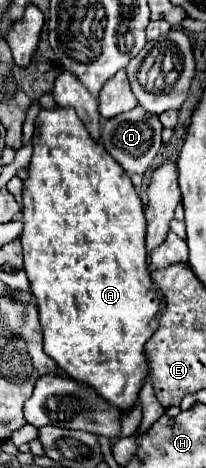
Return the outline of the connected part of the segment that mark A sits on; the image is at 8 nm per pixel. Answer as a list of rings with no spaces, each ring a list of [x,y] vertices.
[[[53,108],[37,114],[35,136],[31,138],[33,158],[23,180],[23,260],[37,298],[45,352],[71,378],[87,382],[97,394],[117,408],[129,410],[139,400],[139,390],[147,378],[143,354],[145,342],[155,332],[155,318],[161,316],[161,294],[149,270],[145,250],[145,216],[131,178],[113,156],[95,142],[73,108]]]

